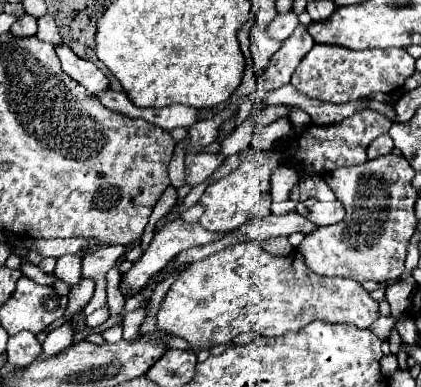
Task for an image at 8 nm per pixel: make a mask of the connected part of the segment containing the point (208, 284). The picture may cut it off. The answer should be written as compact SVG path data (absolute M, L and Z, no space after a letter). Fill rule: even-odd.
M246 241L242 245L226 247L222 253L210 255L202 261L192 263L180 277L174 281L166 293L162 307L158 311L158 329L162 333L172 333L186 339L192 347L208 349L212 345L230 343L238 333L252 331L256 335L284 335L288 331L298 331L310 321L326 323L352 323L356 327L370 327L378 317L378 303L368 297L368 291L362 289L356 281L346 281L340 277L318 277L312 273L298 253L288 257L268 255L258 241Z

